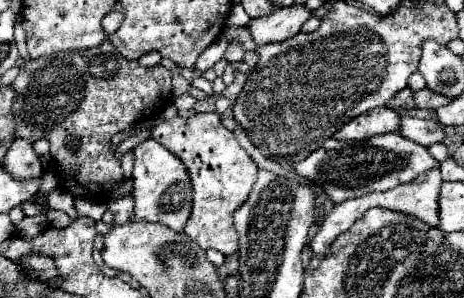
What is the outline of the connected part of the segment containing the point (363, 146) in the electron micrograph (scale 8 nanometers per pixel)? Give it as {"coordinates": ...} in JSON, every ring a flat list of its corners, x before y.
{"coordinates":[[389,133,389,135,375,135,373,139,363,139,361,143,349,143,349,145,347,141,327,139,317,151,313,151,313,155,303,159,301,163,295,163,293,169,297,171,297,175,313,181,315,185,321,185,329,201,333,205,339,205,347,199,357,199,365,193,387,191,401,183,409,183,423,171,437,165,439,161,435,161,425,147,397,133]]}

